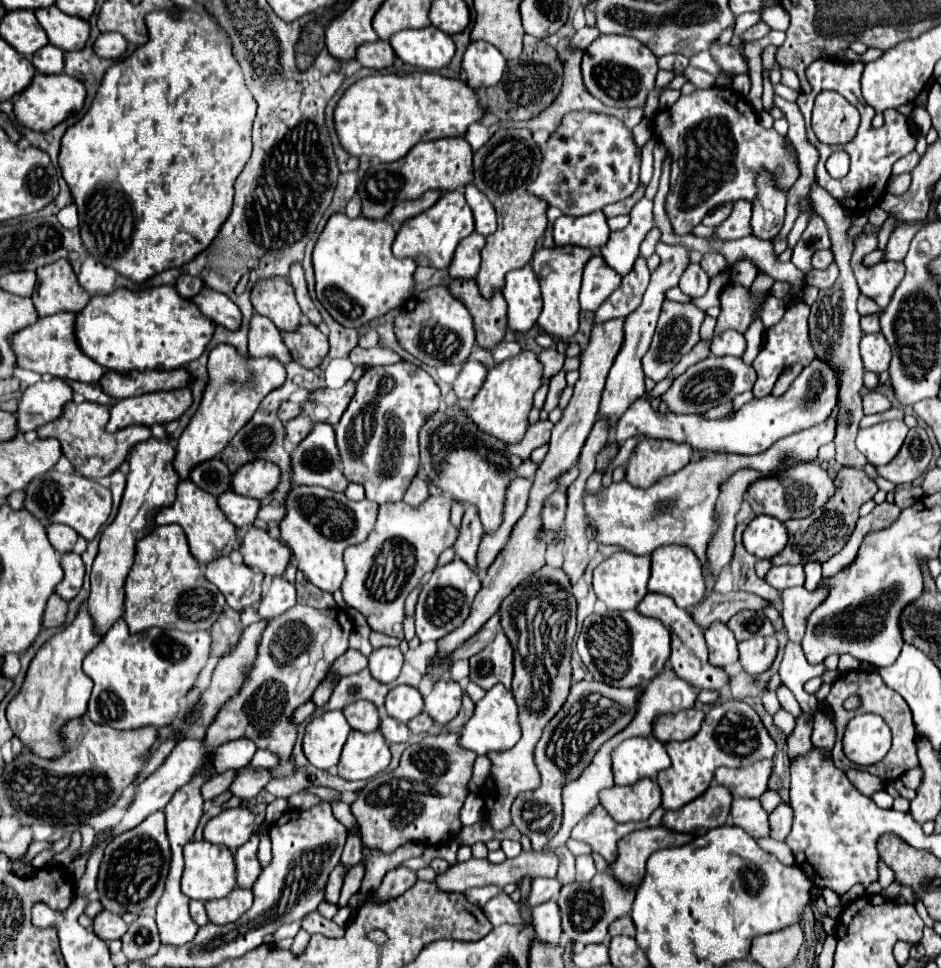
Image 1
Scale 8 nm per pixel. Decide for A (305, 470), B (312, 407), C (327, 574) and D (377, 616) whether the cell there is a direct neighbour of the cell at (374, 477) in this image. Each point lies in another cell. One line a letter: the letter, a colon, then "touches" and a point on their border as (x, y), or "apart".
A: touches (339, 456)
B: touches (348, 404)
C: touches (371, 500)
D: touches (390, 502)

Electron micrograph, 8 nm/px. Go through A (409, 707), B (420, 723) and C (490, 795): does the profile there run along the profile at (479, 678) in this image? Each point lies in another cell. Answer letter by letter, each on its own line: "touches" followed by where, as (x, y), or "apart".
A: apart
B: apart
C: touches (512, 672)

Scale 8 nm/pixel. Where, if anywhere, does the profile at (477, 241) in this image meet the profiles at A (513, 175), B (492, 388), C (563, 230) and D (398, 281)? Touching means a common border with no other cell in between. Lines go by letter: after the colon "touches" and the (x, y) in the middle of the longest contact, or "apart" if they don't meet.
A: touches (480, 258)
B: apart
C: apart
D: apart

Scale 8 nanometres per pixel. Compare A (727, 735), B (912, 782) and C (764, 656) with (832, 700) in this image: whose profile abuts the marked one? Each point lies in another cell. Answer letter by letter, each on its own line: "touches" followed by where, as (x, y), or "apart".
A: apart
B: touches (908, 770)
C: apart

